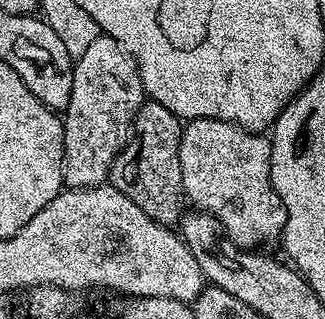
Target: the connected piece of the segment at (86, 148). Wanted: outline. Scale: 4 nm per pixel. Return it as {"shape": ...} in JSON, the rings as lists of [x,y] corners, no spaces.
{"shape":[[[99,35],[73,64],[73,94],[62,117],[63,182],[67,188],[97,188],[108,183],[113,162],[131,136],[131,125],[144,102],[143,77],[134,58],[112,36]]]}

